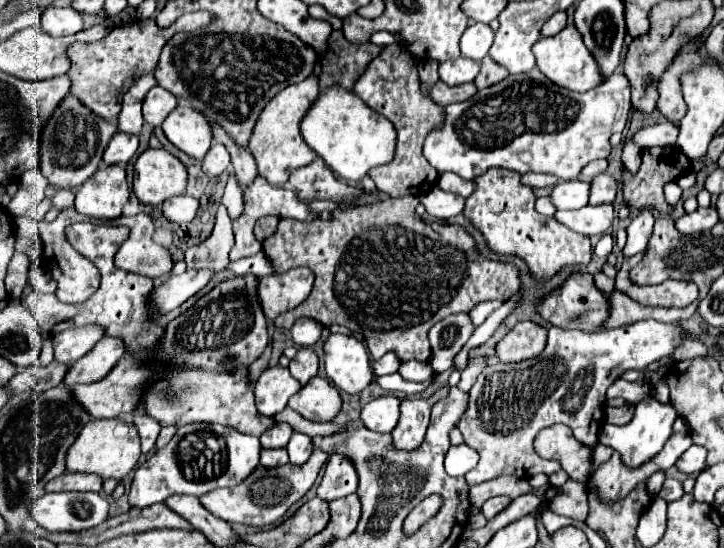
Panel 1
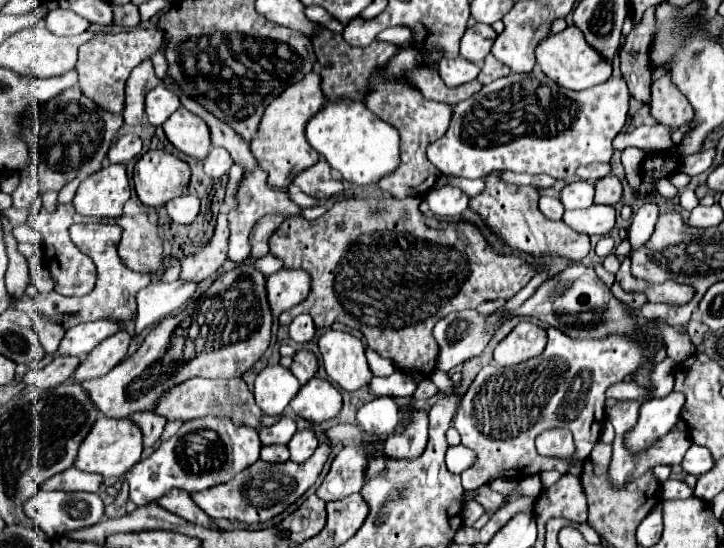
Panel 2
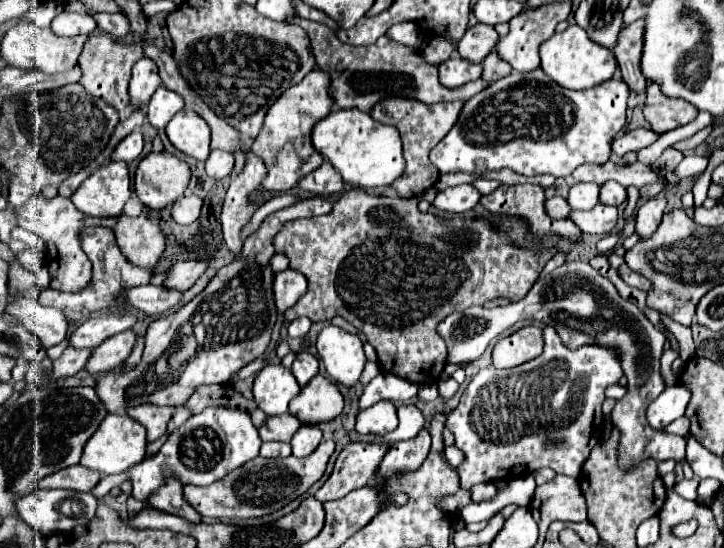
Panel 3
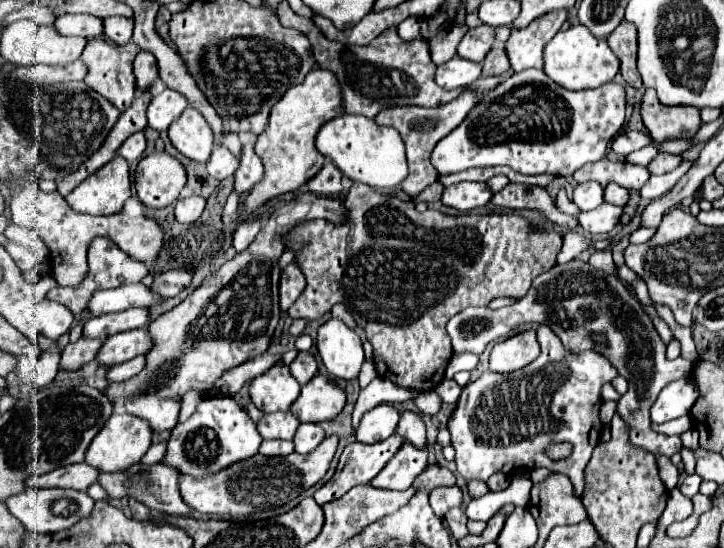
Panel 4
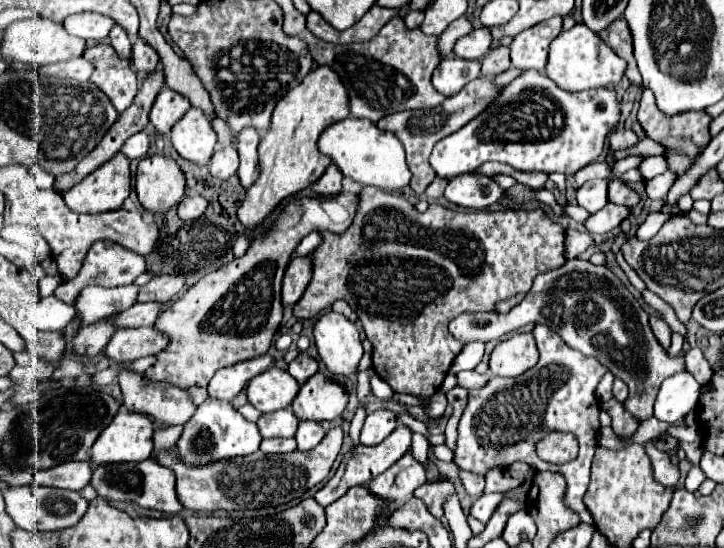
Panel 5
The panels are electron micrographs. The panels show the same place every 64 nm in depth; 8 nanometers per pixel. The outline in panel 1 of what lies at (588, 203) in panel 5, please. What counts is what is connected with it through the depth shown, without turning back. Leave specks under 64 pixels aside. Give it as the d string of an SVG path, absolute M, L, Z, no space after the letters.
M570 180L570 182L560 182L552 190L550 198L558 210L574 210L582 208L588 204L590 196L590 184L582 180Z

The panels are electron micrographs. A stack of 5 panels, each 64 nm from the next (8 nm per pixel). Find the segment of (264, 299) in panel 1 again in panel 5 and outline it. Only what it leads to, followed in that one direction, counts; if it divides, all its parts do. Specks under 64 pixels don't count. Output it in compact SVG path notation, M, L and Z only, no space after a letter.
M310 256L292 258L282 282L282 304L294 306L302 298L310 280L312 280L312 258Z

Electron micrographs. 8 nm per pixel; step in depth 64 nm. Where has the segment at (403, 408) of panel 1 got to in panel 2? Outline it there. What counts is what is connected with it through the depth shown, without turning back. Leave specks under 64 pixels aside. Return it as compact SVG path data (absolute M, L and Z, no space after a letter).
M416 410L402 436L388 436L382 456L394 460L416 460L416 456L424 452L426 442L428 442L428 416L422 410Z

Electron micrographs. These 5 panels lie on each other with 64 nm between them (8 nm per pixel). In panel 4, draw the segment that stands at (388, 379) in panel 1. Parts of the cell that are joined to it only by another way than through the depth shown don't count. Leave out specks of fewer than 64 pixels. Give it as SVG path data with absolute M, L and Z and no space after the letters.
M376 376L376 378L360 392L360 398L358 398L356 406L354 406L354 412L352 412L352 428L354 428L354 432L356 432L362 416L364 416L368 410L372 410L374 406L384 404L384 402L398 404L398 402L404 402L404 400L412 400L414 396L416 396L414 390L400 388L400 386L392 384L390 380Z

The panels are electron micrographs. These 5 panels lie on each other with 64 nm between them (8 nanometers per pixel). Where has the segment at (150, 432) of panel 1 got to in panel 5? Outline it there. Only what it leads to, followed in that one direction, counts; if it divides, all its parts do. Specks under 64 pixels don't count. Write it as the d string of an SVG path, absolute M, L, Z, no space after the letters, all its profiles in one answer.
M130 368L120 370L118 374L118 382L124 394L124 406L130 412L140 412L140 414L148 414L152 416L156 422L164 424L164 426L176 426L176 424L186 424L194 412L196 412L196 404L190 400L190 394L182 388L176 388L174 384L148 384L148 380L144 380L144 374L138 374Z

